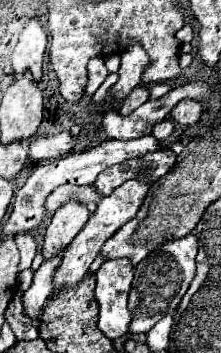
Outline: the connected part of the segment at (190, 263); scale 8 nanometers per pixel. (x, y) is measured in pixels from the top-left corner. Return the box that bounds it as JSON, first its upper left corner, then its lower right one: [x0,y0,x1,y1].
[130,233,198,333]

